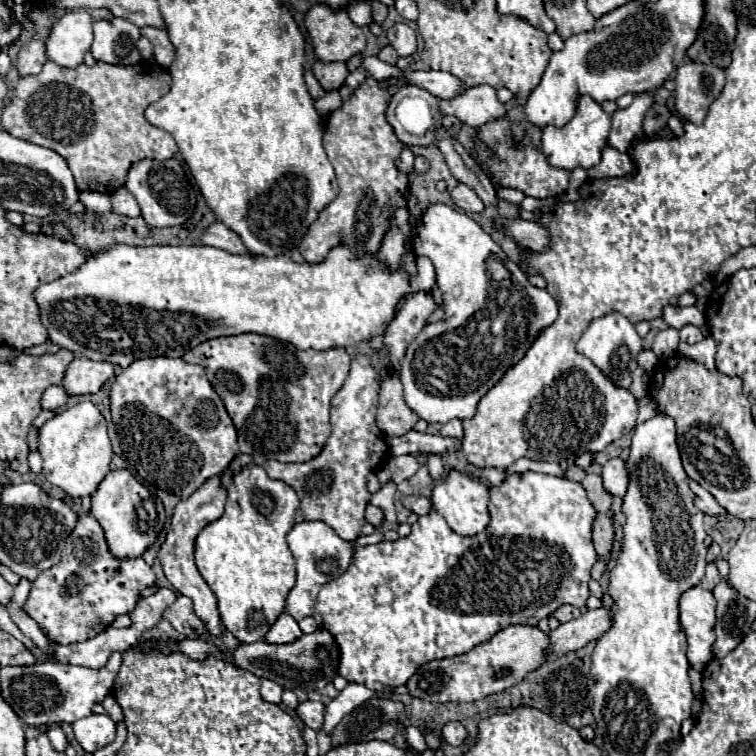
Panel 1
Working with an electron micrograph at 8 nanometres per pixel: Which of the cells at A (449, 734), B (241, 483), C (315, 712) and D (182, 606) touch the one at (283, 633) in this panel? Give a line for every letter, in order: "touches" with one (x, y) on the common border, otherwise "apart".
A: apart
B: touches (272, 624)
C: apart
D: apart

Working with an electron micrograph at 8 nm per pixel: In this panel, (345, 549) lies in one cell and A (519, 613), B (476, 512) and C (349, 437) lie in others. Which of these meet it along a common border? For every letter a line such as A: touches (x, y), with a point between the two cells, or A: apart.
A: touches (343, 573)
B: apart
C: touches (331, 528)

